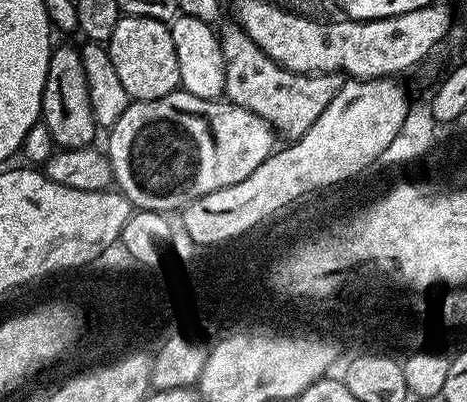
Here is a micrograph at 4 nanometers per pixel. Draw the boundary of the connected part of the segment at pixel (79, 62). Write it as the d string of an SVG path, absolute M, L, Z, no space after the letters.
M78 47L59 48L52 51L47 63L47 77L43 87L42 123L51 131L52 141L60 149L86 148L97 133L93 110L89 102L89 86L85 78L83 54Z

